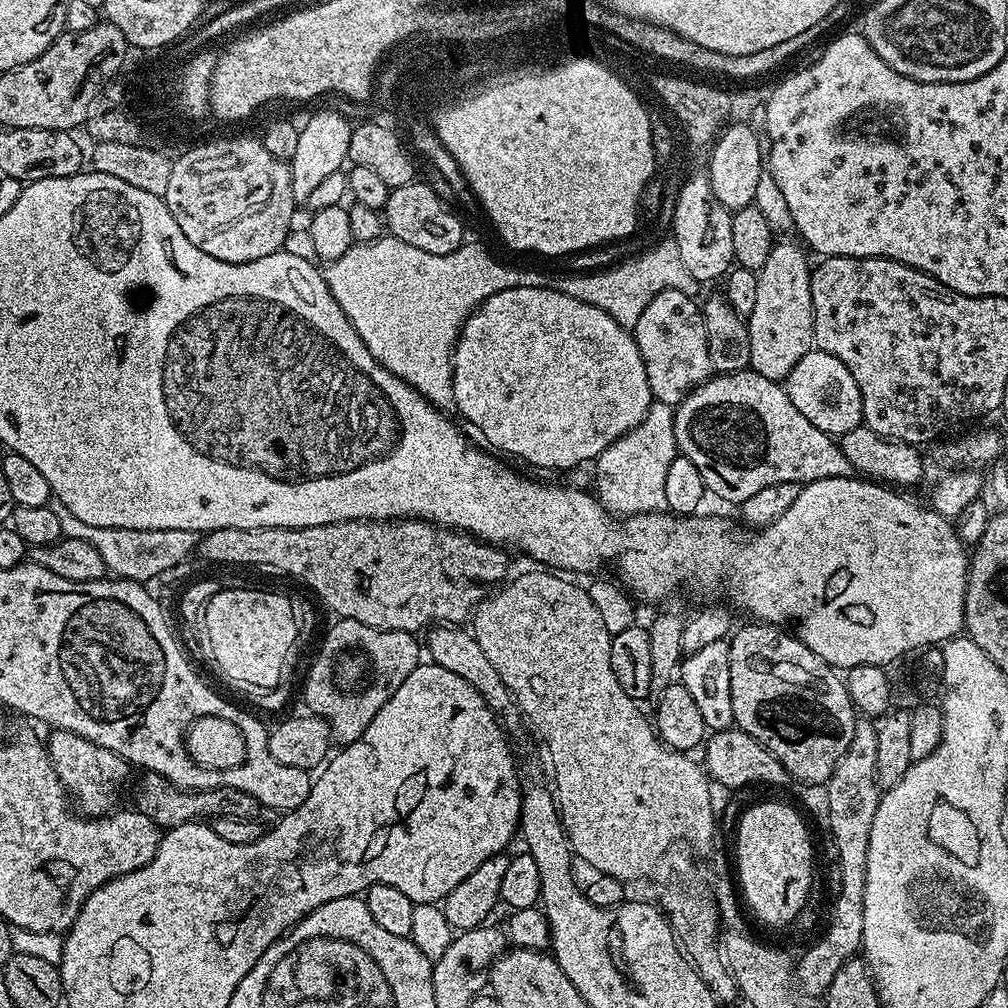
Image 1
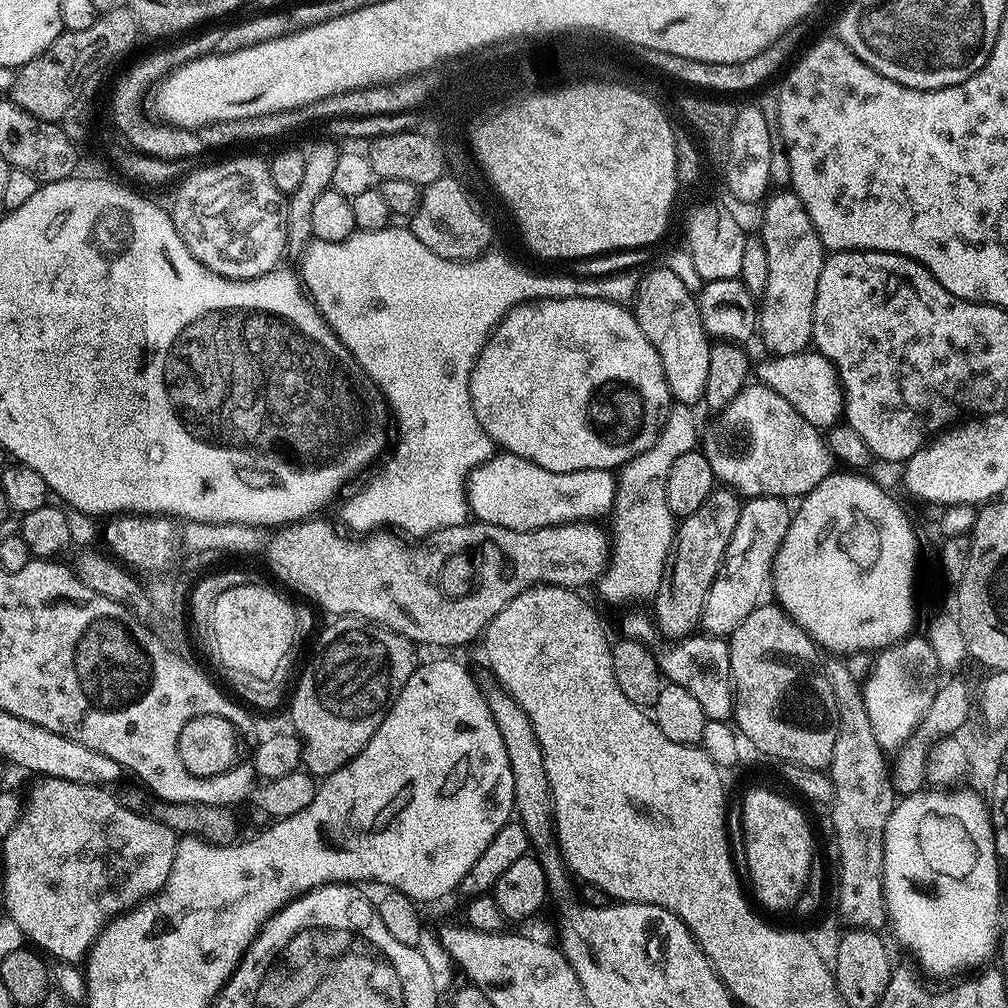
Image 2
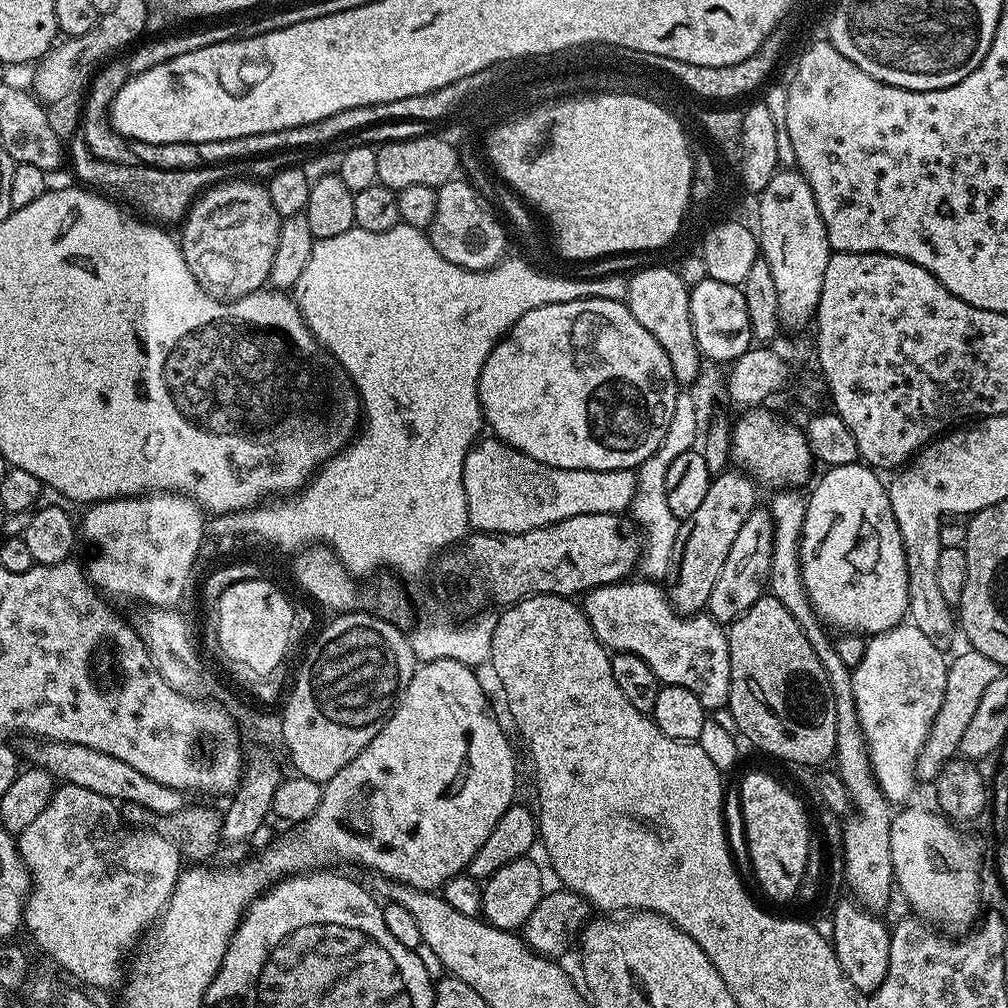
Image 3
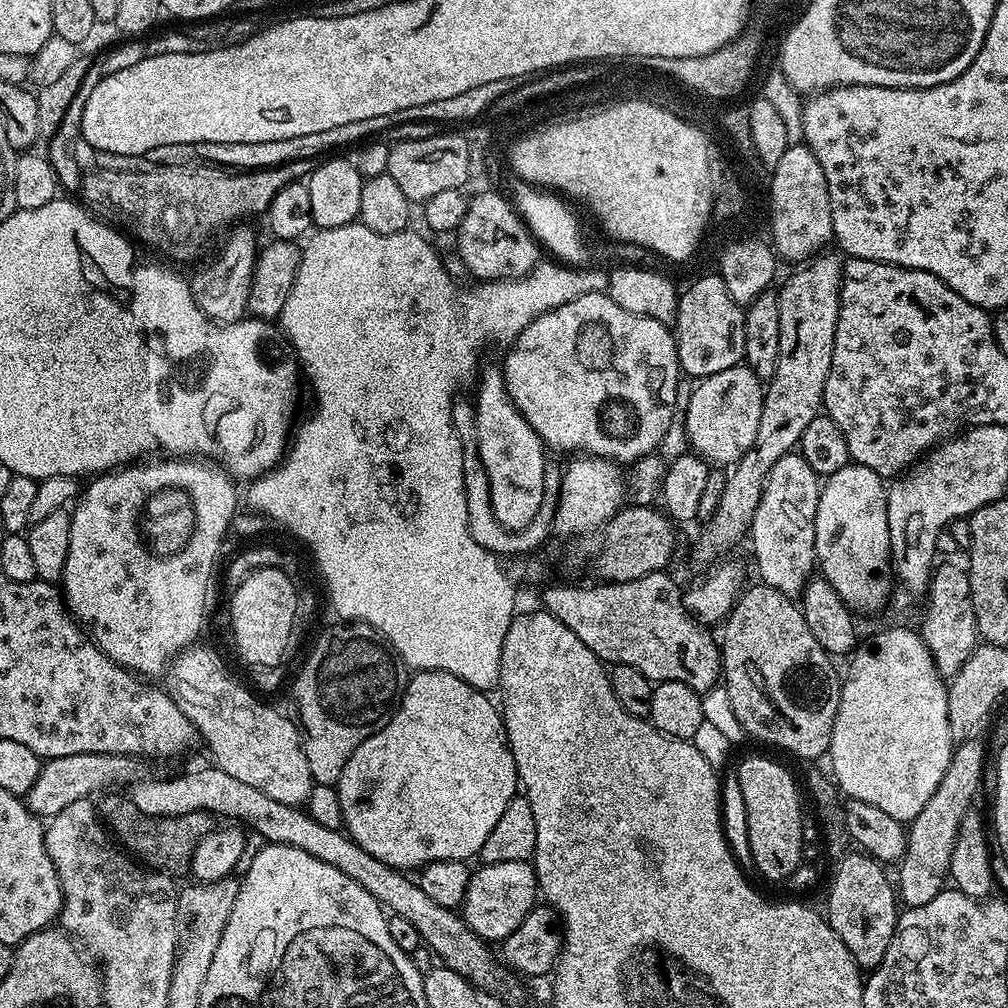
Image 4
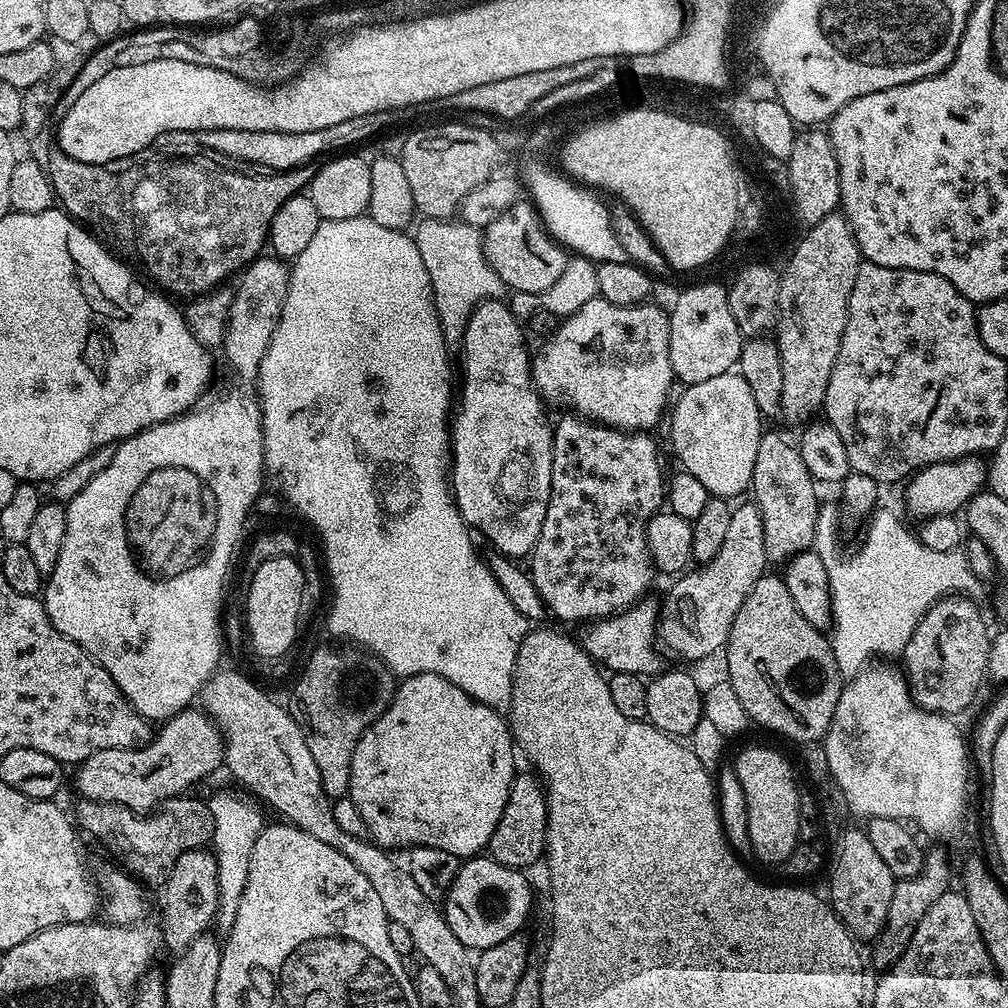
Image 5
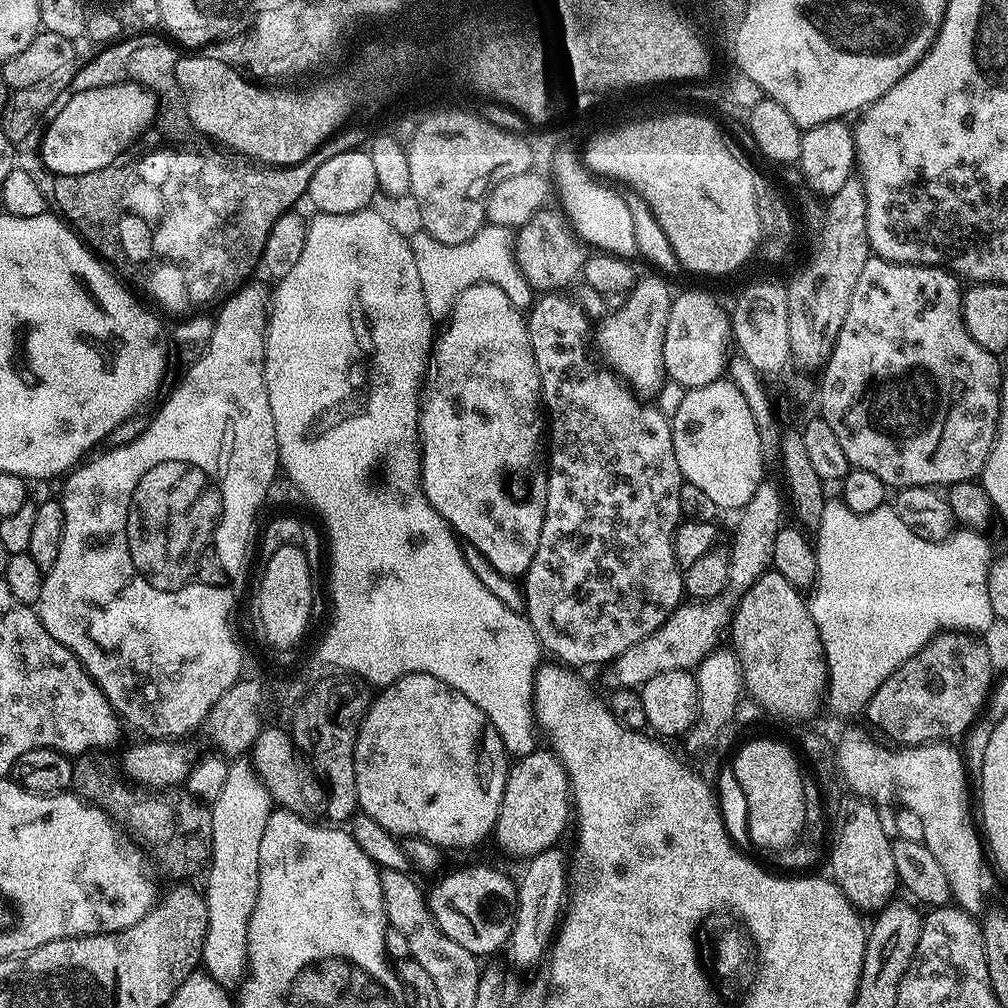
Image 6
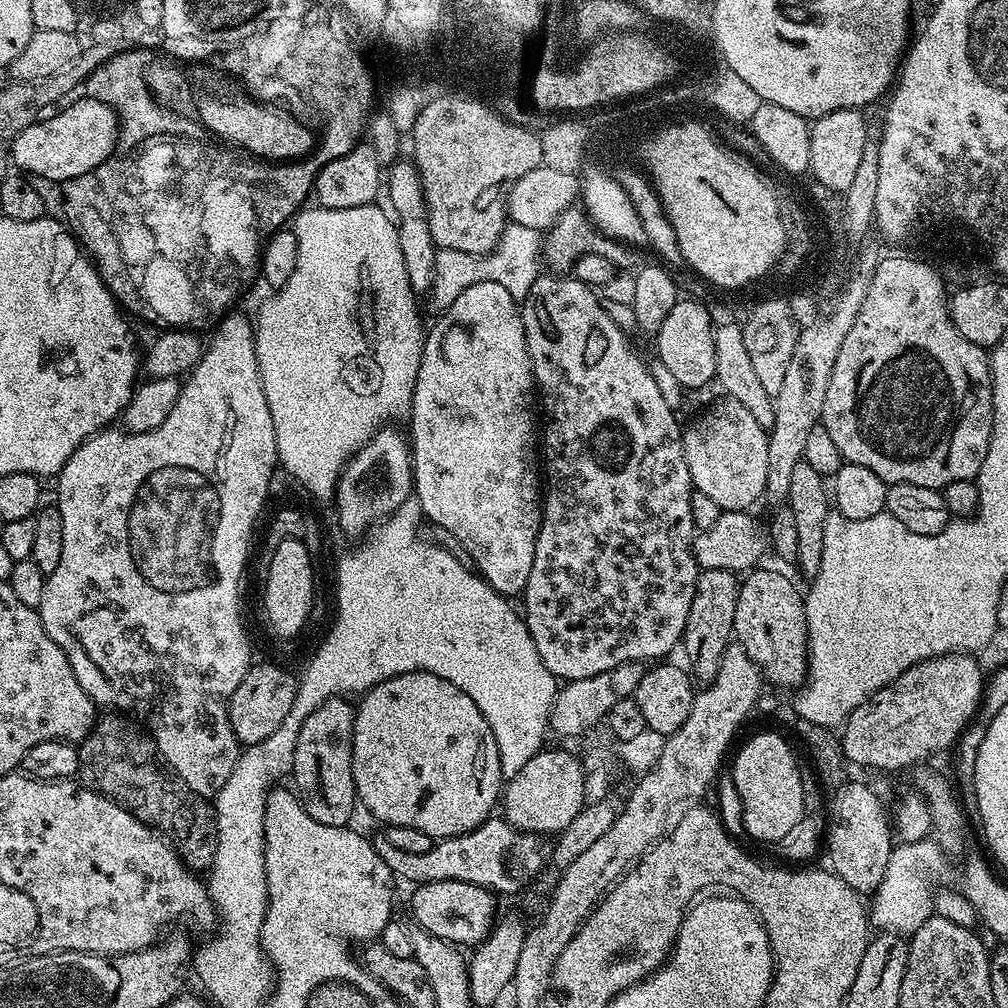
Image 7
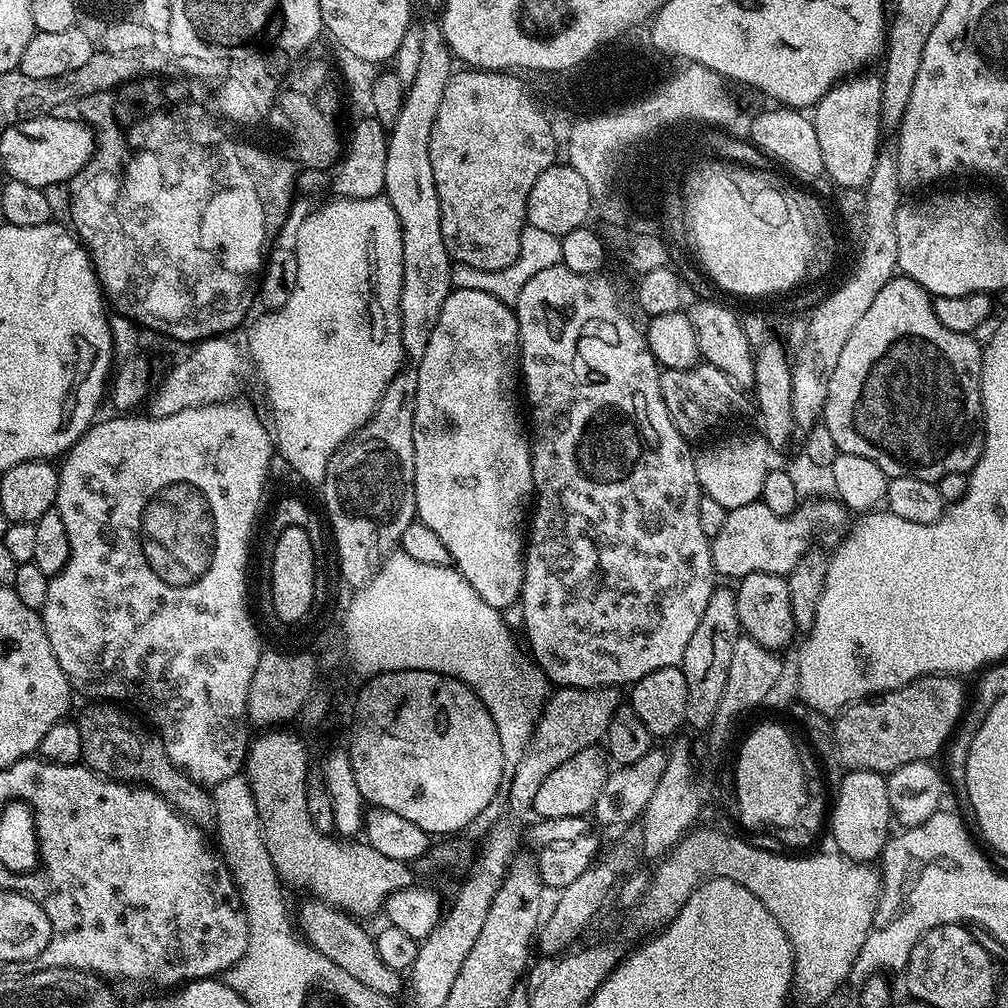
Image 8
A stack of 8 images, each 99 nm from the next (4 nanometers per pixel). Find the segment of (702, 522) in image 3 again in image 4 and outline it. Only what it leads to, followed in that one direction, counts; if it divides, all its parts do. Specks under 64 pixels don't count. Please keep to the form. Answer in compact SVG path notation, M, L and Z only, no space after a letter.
M824 250L793 268L796 269L789 274L788 281L778 288L778 366L774 378L767 381L764 399L758 405L750 450L746 450L727 473L728 481L717 509L700 532L696 560L703 566L717 563L728 554L723 552L730 551L743 536L745 539L749 535L754 510L758 510L758 502L762 502L762 490L774 462L799 445L802 430L806 430L806 426L810 426L822 412L824 387L830 374L830 358L834 354L834 330L838 326L844 265L835 251Z

